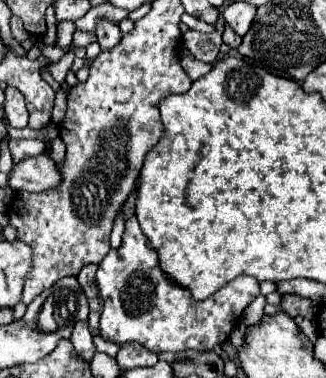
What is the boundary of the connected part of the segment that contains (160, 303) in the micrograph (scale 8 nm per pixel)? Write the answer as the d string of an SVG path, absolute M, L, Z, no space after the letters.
M135 216L125 224L121 246L111 250L99 264L97 286L103 298L101 336L119 346L125 342L139 342L153 352L213 350L229 338L243 310L259 296L259 282L253 276L237 276L211 298L201 302L193 300L189 290L163 276L157 252L147 246L147 238Z

